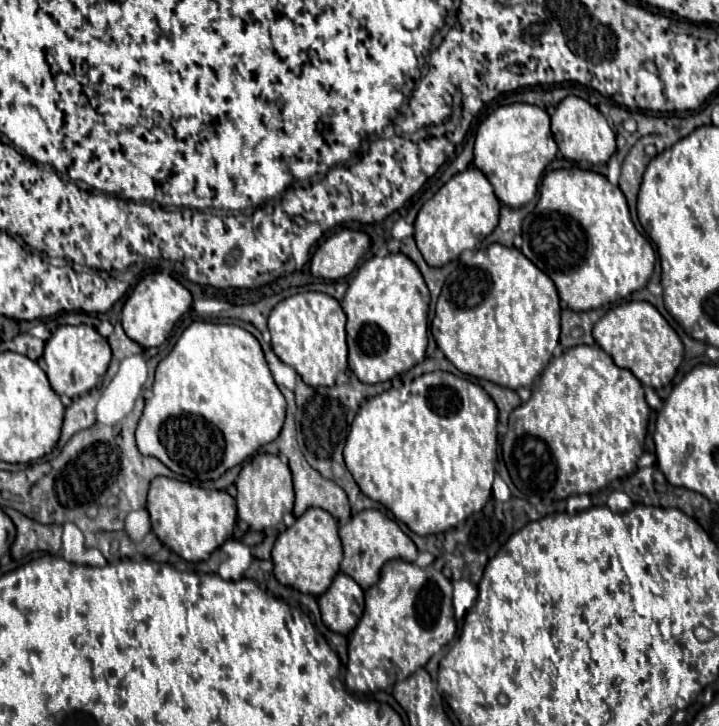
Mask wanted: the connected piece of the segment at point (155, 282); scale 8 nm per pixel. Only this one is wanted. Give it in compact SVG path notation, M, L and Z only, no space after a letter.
M151 272L137 282L131 296L127 298L121 312L121 324L125 334L131 340L135 340L141 348L161 346L167 340L173 326L177 324L177 320L191 308L191 304L191 292L183 284L179 284L167 272Z

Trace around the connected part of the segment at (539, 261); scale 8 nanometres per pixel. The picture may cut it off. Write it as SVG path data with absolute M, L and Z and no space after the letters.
M581 168L545 174L539 202L523 220L521 252L555 282L559 298L575 312L613 304L641 290L655 266L655 250L637 232L619 186Z

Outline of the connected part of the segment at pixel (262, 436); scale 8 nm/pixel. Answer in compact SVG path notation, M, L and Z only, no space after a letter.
M193 322L181 334L169 356L157 364L153 396L145 402L135 436L139 452L159 458L173 472L193 482L203 482L217 480L229 468L253 456L263 444L275 440L283 420L285 398L269 372L257 338L235 324Z

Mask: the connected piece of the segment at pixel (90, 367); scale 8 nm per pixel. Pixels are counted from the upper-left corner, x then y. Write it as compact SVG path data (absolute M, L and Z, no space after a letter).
M59 326L47 340L43 360L47 364L47 378L59 396L73 398L97 386L99 378L107 372L111 362L109 342L91 326Z

